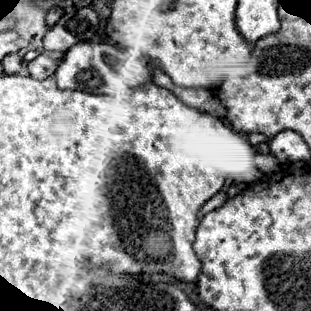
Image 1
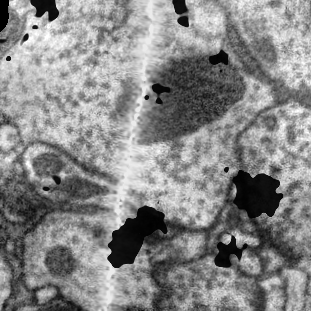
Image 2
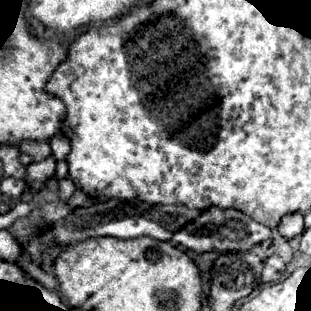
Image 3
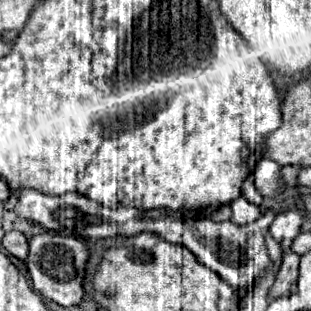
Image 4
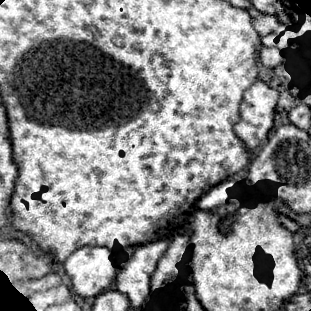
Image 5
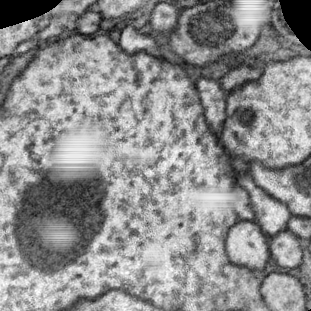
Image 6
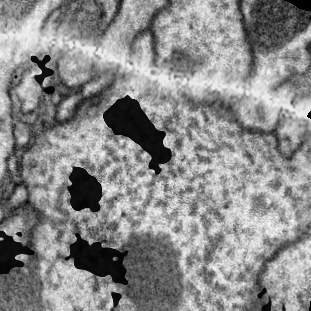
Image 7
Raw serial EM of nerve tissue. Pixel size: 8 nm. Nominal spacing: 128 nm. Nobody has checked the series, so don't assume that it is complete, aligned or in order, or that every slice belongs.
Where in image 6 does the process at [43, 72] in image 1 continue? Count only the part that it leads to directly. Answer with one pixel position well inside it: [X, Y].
[88, 24]

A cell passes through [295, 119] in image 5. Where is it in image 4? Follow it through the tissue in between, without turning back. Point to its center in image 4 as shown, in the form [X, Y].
[14, 241]

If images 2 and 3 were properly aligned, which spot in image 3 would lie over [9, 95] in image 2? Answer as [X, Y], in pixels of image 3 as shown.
[309, 189]

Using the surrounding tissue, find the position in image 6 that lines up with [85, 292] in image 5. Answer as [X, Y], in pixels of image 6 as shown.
[267, 262]

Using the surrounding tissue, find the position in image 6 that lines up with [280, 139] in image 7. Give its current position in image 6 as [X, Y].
[240, 236]

